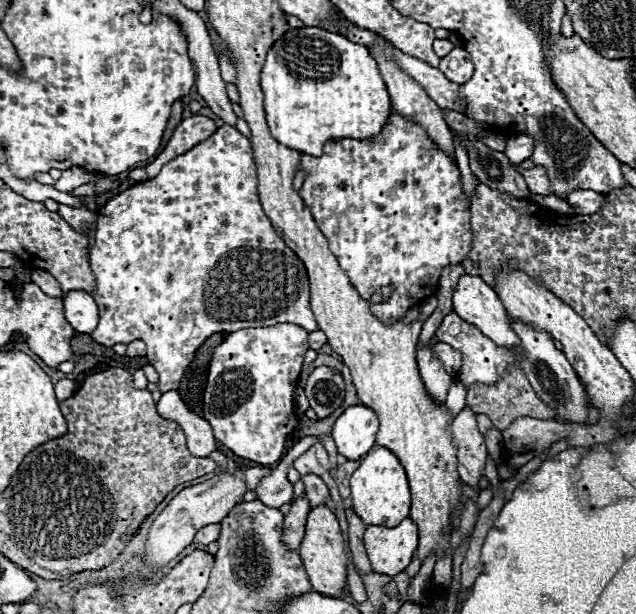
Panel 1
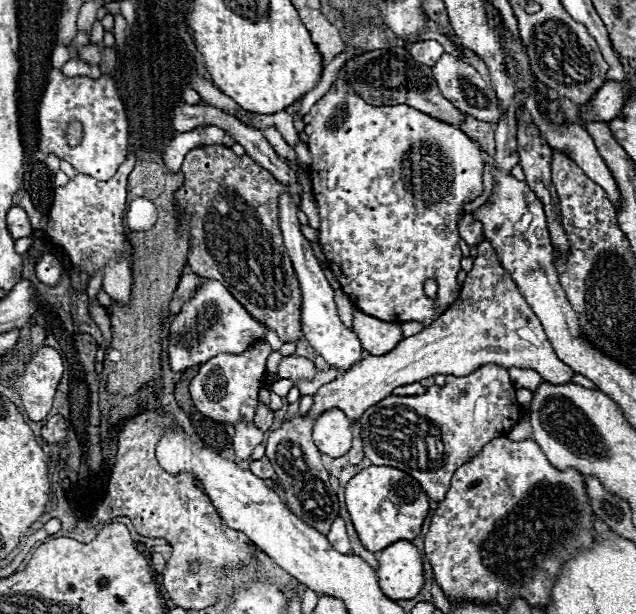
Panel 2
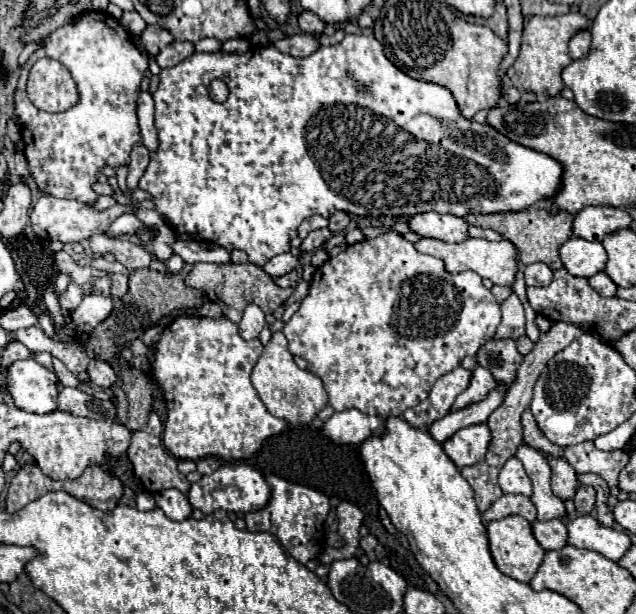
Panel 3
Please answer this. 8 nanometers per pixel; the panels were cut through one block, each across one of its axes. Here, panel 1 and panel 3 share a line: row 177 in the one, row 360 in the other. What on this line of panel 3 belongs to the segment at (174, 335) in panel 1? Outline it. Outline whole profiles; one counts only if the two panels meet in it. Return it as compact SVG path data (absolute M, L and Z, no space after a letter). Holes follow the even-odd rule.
M180 316L162 334L156 346L154 378L162 384L164 400L168 408L168 418L164 424L164 446L178 460L200 460L206 456L216 456L224 462L250 458L266 438L280 434L288 424L282 418L272 416L266 406L256 396L250 384L250 372L262 354L260 340L242 340L238 326L224 316L218 320L202 316Z

